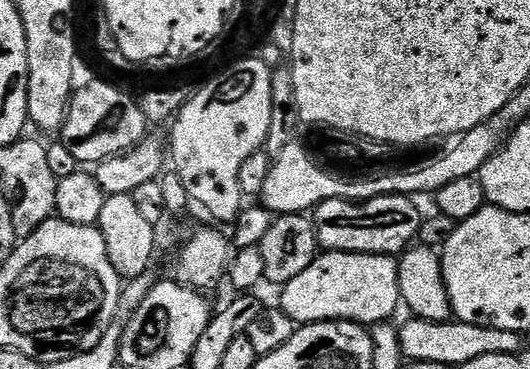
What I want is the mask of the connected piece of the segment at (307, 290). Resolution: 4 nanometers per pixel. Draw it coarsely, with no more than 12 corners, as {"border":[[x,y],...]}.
{"border":[[322,251],[282,288],[295,324],[384,323],[398,259]]}

